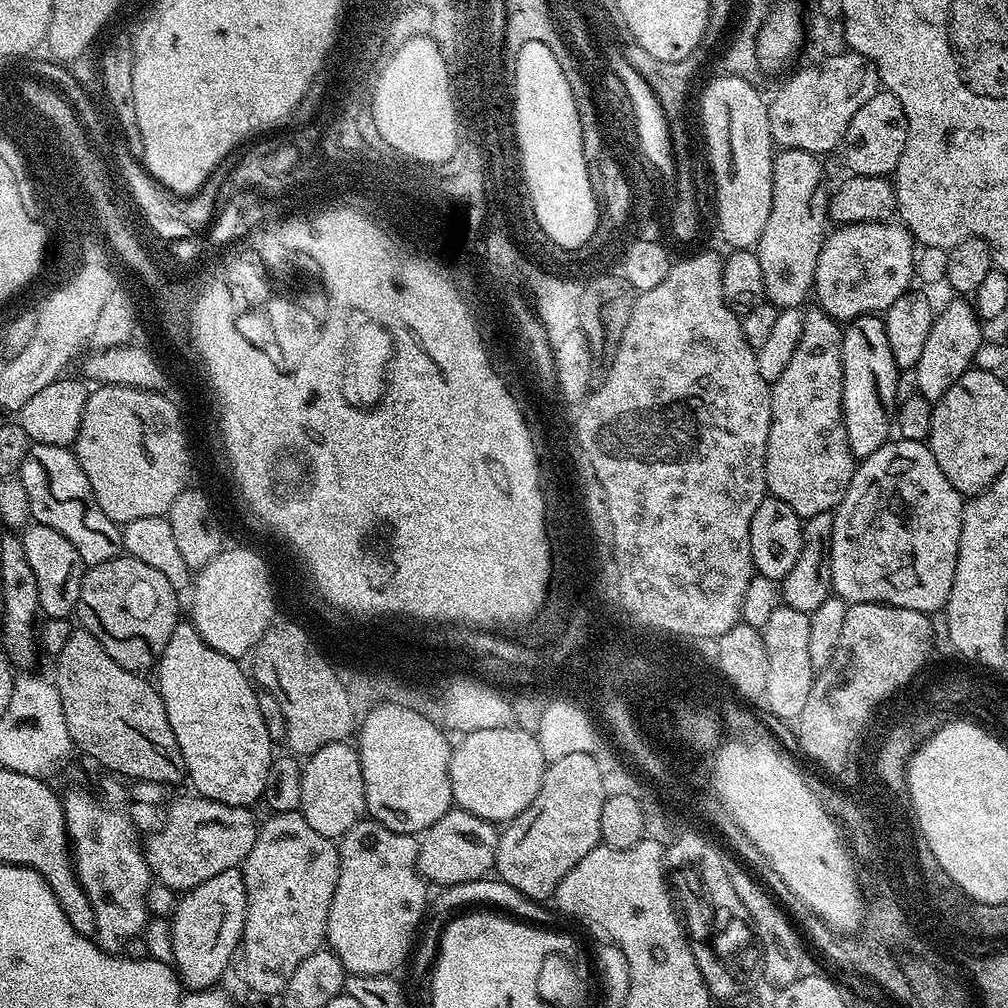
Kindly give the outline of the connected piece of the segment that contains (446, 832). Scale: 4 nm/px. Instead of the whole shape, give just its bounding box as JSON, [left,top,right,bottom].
[416,807,497,886]

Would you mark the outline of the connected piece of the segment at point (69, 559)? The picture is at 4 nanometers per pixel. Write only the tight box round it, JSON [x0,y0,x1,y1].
[22,522,86,618]

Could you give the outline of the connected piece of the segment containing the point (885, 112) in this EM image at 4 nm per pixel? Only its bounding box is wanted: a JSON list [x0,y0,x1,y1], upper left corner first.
[842,90,908,177]

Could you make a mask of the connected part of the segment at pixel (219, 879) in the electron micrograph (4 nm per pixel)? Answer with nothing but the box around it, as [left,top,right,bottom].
[170,868,246,990]

